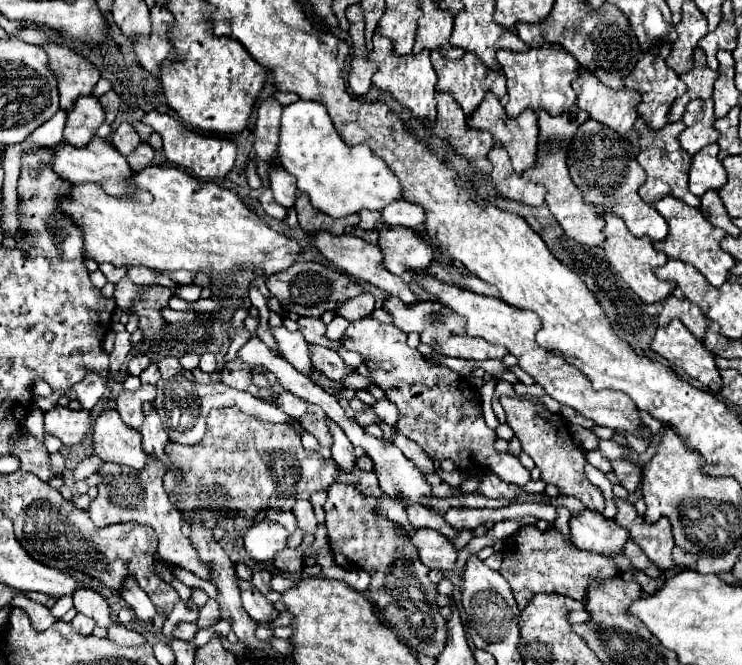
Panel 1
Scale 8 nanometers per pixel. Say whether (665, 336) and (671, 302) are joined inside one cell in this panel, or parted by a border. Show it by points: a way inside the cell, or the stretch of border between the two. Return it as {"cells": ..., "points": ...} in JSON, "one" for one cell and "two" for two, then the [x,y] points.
{"cells":"two","points":[[659,326],[665,327],[668,323],[672,322],[672,319],[680,319],[694,334],[696,339],[703,340]]}

